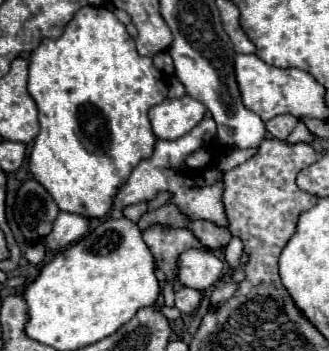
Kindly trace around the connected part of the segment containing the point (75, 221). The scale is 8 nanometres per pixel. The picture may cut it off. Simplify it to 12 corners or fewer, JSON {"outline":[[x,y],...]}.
{"outline":[[60,213],[44,239],[50,253],[58,253],[82,239],[90,221]]}

